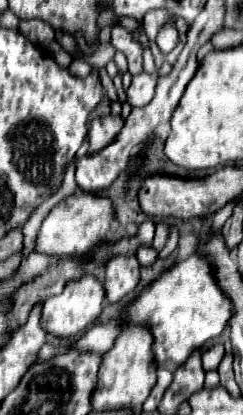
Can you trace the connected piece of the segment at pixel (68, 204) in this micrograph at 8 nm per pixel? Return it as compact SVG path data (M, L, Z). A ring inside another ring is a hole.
M76 192L68 198L64 198L60 204L56 204L48 216L44 218L38 238L36 238L36 252L46 254L46 256L58 256L58 258L68 258L68 256L80 256L88 250L92 250L96 244L100 244L106 238L108 226L114 220L114 210L112 202L102 196L94 196L88 192Z

